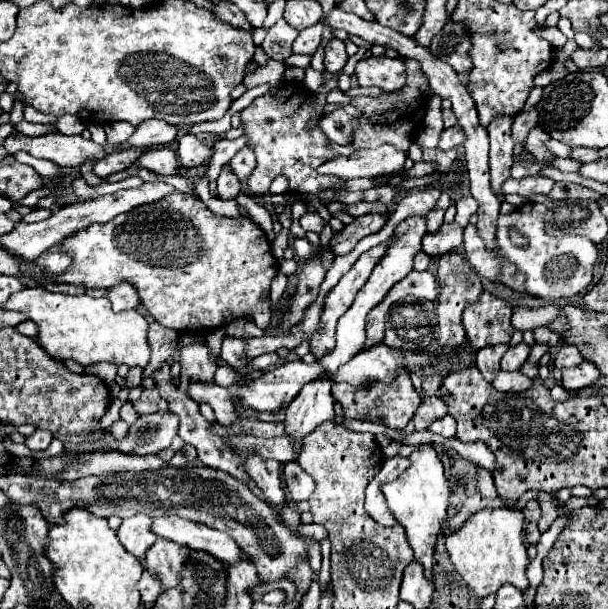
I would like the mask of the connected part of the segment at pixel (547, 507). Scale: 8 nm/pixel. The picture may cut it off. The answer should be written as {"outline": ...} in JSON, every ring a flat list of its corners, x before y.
{"outline":[[541,493,541,495,539,495,539,503,541,503,541,511,543,511,543,513,541,513,541,519,539,519,537,527,539,527,539,531,543,533,543,531,549,529,551,521,555,521,555,519,559,517,559,509,557,509,557,503,553,501,553,497,547,495,547,493]]}

